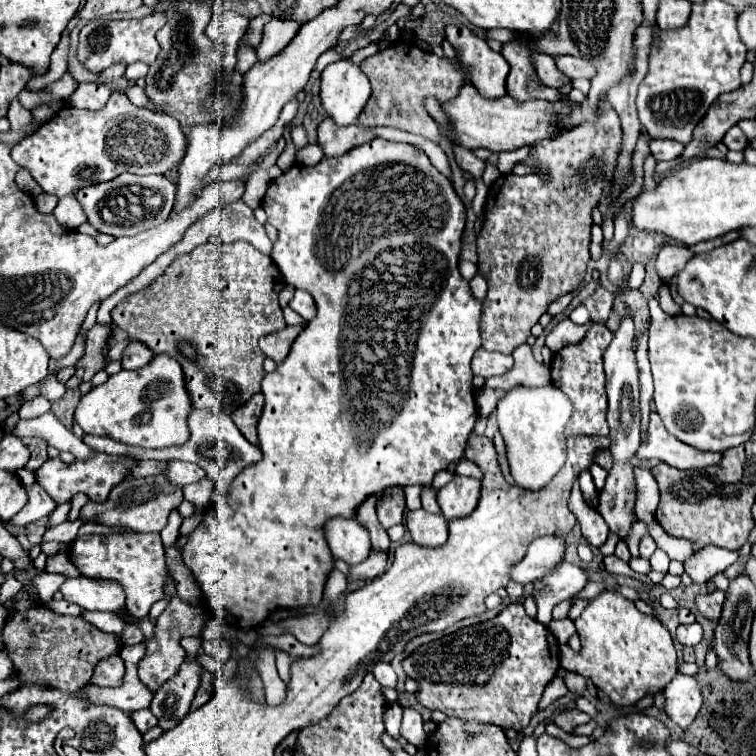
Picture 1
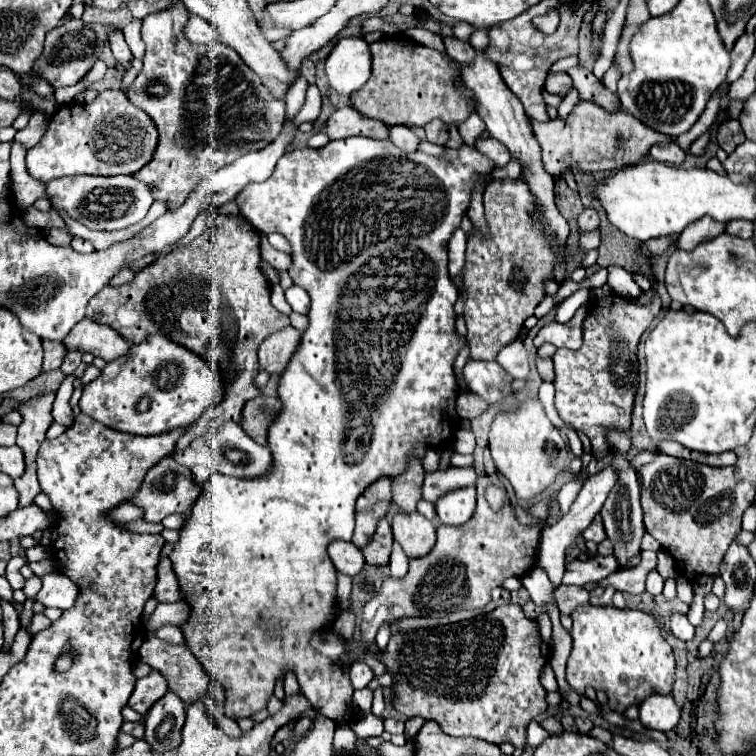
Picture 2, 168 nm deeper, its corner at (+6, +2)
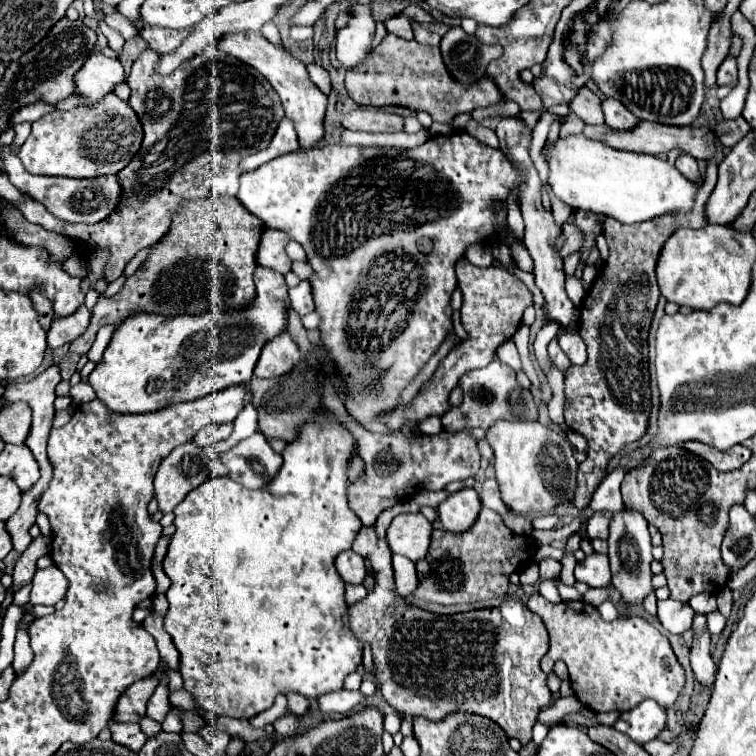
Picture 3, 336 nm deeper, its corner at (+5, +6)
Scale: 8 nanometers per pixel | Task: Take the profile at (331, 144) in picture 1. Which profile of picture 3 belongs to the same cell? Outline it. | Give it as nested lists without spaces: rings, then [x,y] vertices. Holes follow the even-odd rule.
[[[355,109],[343,117],[343,127],[351,131],[369,131],[369,133],[395,133],[403,131],[403,117],[385,111],[373,109]]]

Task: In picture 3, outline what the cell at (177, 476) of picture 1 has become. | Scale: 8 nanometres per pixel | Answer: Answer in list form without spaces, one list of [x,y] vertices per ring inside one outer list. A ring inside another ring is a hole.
[[[223,423],[223,425],[209,425],[205,427],[203,431],[199,431],[193,441],[199,445],[199,447],[207,447],[207,445],[215,445],[223,439],[227,439],[233,431],[233,423]]]

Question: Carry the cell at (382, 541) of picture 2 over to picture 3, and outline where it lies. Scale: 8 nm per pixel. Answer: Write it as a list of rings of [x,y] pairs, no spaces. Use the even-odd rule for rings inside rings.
[[[363,527],[359,531],[359,535],[355,537],[353,541],[353,551],[359,553],[363,559],[369,559],[373,571],[375,571],[375,589],[359,603],[351,605],[349,607],[349,625],[351,625],[351,631],[355,631],[355,637],[359,637],[361,643],[369,643],[371,649],[373,649],[373,673],[379,681],[379,685],[383,685],[383,697],[387,699],[387,703],[391,707],[395,707],[401,715],[421,715],[421,717],[427,717],[431,721],[437,721],[437,719],[443,719],[445,715],[453,713],[453,711],[471,711],[471,713],[479,713],[479,715],[485,715],[485,717],[491,717],[495,723],[499,723],[505,733],[509,737],[517,737],[521,741],[521,745],[527,745],[531,741],[531,729],[537,721],[537,715],[541,711],[541,707],[545,705],[551,705],[551,691],[547,687],[547,677],[545,673],[541,671],[539,667],[539,661],[541,657],[547,653],[549,649],[549,635],[547,635],[547,629],[541,621],[539,615],[535,615],[533,611],[529,611],[527,605],[523,605],[521,601],[505,601],[503,605],[499,607],[493,607],[493,609],[477,609],[477,611],[467,611],[467,613],[455,613],[455,615],[435,615],[431,611],[425,611],[417,605],[409,605],[403,601],[403,597],[399,597],[395,593],[395,583],[393,583],[393,567],[391,567],[391,551],[389,551],[389,545],[385,539],[377,539],[375,537],[375,529],[373,527]]]

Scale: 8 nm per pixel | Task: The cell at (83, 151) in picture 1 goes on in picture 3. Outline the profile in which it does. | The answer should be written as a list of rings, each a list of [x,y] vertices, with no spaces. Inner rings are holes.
[[[117,95],[105,97],[95,109],[75,107],[71,111],[53,111],[33,123],[31,135],[19,151],[19,159],[33,175],[93,179],[119,173],[139,151],[143,141],[141,123],[129,103]]]

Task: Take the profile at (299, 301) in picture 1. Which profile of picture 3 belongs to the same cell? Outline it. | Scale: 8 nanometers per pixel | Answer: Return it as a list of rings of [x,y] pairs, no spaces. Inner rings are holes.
[[[301,281],[297,287],[289,289],[289,297],[291,297],[291,307],[303,317],[307,313],[311,313],[315,309],[313,303],[313,295],[311,295],[311,283],[309,281]]]

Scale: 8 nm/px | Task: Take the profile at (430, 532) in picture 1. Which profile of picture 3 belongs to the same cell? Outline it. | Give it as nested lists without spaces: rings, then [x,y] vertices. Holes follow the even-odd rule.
[[[421,513],[397,515],[387,529],[387,543],[393,553],[419,561],[427,555],[431,531],[433,525]]]

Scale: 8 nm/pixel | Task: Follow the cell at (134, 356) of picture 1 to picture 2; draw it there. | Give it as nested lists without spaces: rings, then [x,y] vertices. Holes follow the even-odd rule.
[[[82,319],[78,325],[74,325],[74,329],[66,335],[64,345],[68,351],[90,351],[108,363],[124,357],[130,351],[130,343],[122,335],[118,335],[112,327],[98,325],[90,319]]]

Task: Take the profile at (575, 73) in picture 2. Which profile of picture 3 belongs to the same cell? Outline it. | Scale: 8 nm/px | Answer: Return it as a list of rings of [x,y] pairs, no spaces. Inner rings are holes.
[[[605,99],[603,113],[605,113],[605,125],[611,129],[617,129],[617,131],[629,131],[639,123],[639,119],[635,115],[631,115],[629,109],[623,109],[623,105],[619,105],[619,101]]]

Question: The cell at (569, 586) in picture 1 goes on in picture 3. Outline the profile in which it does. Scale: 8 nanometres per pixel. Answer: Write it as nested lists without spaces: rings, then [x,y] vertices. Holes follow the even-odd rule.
[[[593,553],[585,557],[575,567],[575,579],[587,583],[589,587],[607,587],[611,583],[609,557],[601,553]]]

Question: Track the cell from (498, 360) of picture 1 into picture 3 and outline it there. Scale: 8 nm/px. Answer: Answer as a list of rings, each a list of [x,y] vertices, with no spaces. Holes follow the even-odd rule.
[[[493,359],[487,367],[467,371],[461,377],[461,389],[463,389],[463,403],[455,409],[449,409],[445,415],[441,415],[441,423],[443,423],[445,431],[455,433],[465,427],[489,429],[499,419],[537,421],[537,417],[539,417],[531,391],[523,389],[515,379],[515,371],[509,365],[503,365],[499,359]]]

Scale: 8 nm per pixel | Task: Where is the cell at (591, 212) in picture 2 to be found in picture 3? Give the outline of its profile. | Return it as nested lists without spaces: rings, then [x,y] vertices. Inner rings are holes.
[[[565,223],[565,225],[561,227],[561,235],[559,235],[557,241],[555,241],[555,249],[559,249],[561,259],[567,259],[571,253],[579,251],[579,247],[581,247],[581,237],[583,237],[583,233],[577,229],[577,225]]]

